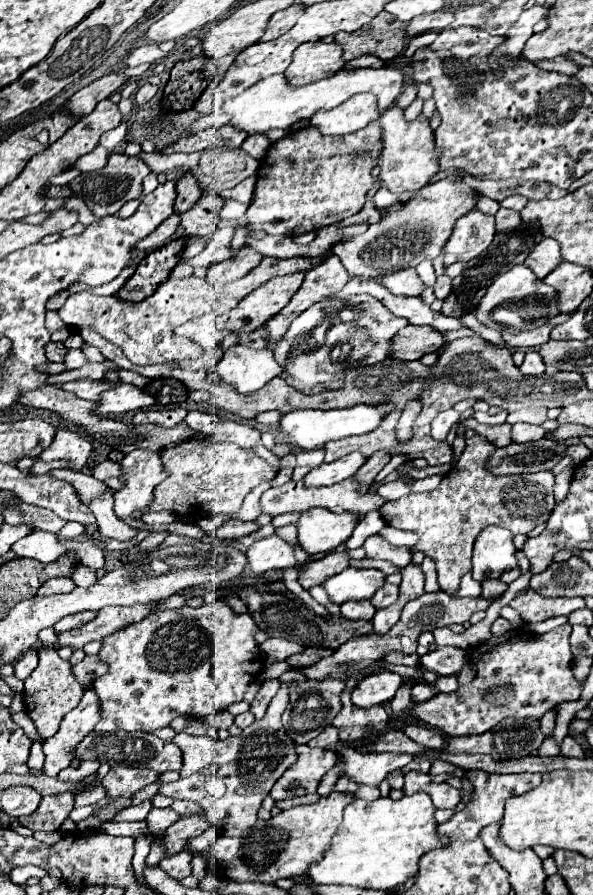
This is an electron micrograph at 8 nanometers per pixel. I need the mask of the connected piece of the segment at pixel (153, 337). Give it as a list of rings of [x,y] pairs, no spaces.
[[[295,256],[295,258],[263,258],[261,264],[249,272],[245,278],[229,282],[217,290],[203,280],[203,278],[183,278],[183,280],[165,280],[159,284],[155,294],[145,298],[143,302],[131,304],[123,302],[115,296],[95,296],[91,292],[79,292],[71,294],[63,308],[59,308],[59,316],[69,328],[91,328],[99,332],[105,340],[111,344],[119,346],[123,354],[131,360],[135,366],[147,366],[147,364],[165,364],[165,362],[179,362],[179,360],[195,360],[199,358],[205,350],[197,346],[195,342],[187,338],[179,338],[173,334],[173,328],[179,324],[187,322],[189,318],[203,316],[203,314],[225,314],[231,308],[235,308],[249,292],[259,288],[261,284],[269,282],[275,276],[285,276],[285,274],[295,274],[295,272],[309,272],[315,266],[319,266],[327,256],[321,258],[309,258],[309,256]]]

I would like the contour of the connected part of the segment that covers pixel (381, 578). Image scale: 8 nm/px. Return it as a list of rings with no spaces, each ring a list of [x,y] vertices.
[[[347,568],[341,574],[325,580],[323,588],[335,604],[343,604],[347,600],[369,600],[377,588],[385,584],[385,574],[381,570],[359,570]]]

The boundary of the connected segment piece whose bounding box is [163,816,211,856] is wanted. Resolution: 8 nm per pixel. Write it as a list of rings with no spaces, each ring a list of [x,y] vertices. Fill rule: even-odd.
[[[189,816],[189,818],[181,818],[179,822],[175,822],[173,826],[169,826],[169,830],[163,834],[163,844],[165,844],[165,852],[167,856],[175,856],[177,852],[185,850],[187,842],[195,836],[199,836],[203,830],[207,830],[211,824],[203,818],[203,816]]]

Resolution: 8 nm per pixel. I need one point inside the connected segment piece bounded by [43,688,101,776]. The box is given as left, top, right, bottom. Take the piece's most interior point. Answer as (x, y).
(59, 751)

